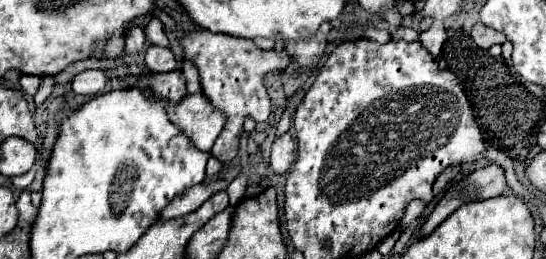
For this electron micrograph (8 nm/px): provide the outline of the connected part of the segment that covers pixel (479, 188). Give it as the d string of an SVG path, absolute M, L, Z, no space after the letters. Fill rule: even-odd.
M493 163L493 165L473 171L471 175L463 177L459 183L455 183L453 187L449 187L445 191L445 195L441 197L441 201L437 203L433 213L423 223L419 237L425 239L427 235L431 235L439 227L439 223L445 221L461 205L471 203L471 201L483 201L489 197L499 197L503 193L503 189L505 189L503 167Z

